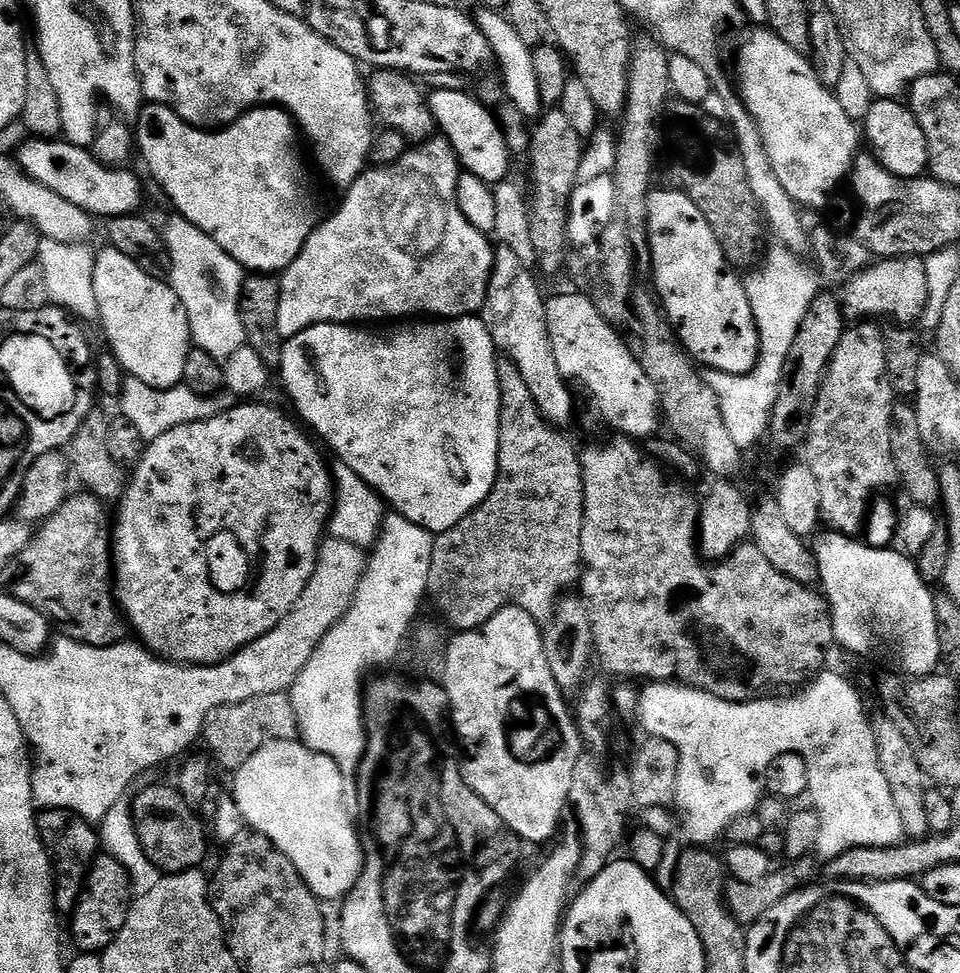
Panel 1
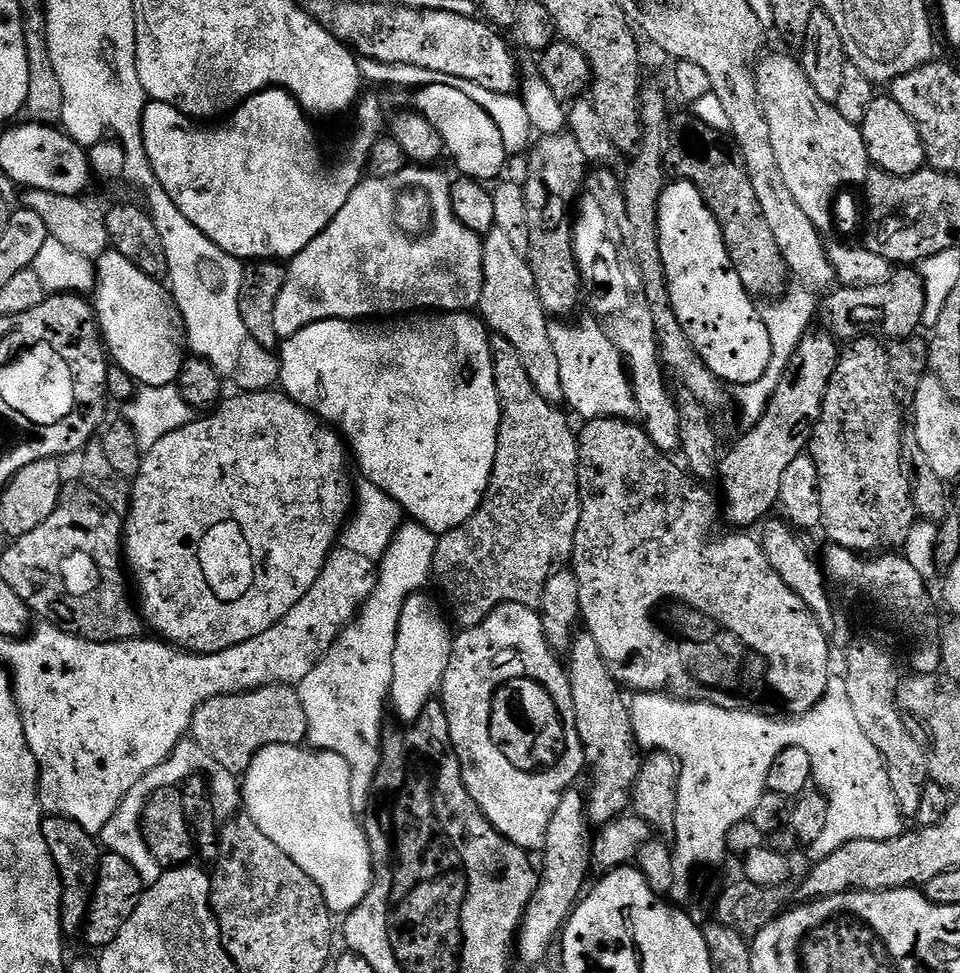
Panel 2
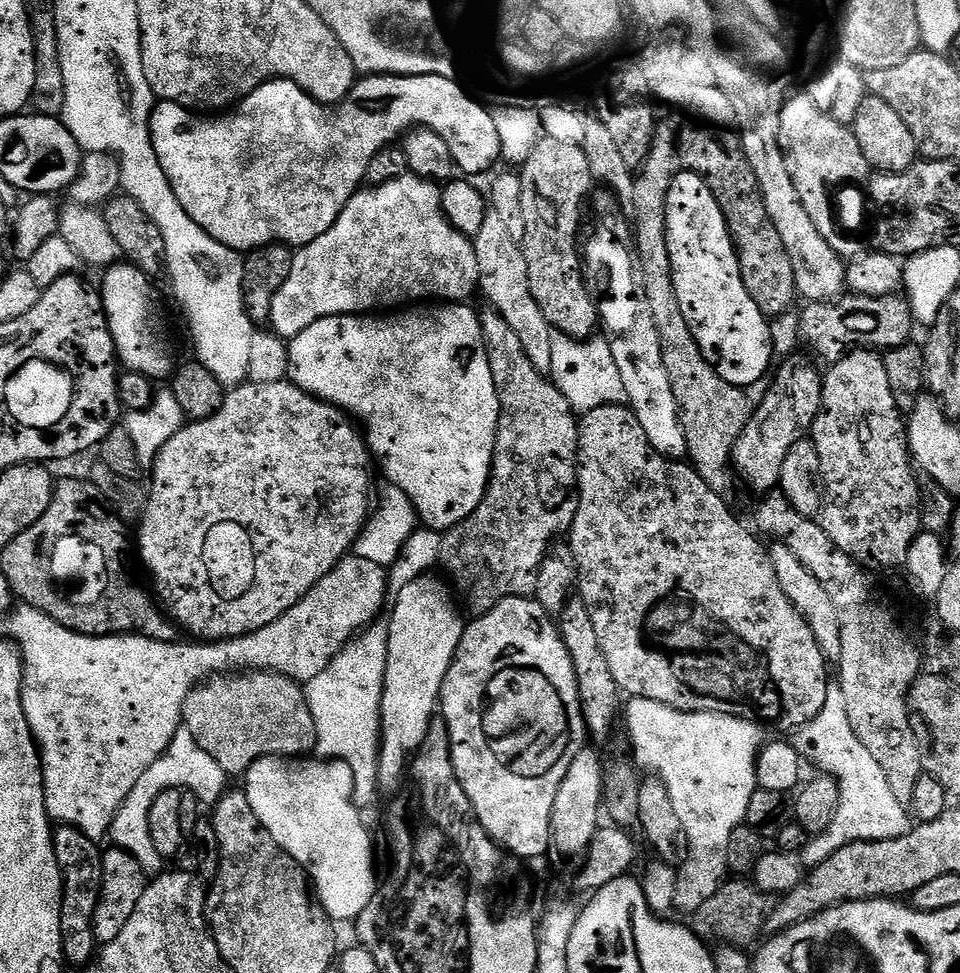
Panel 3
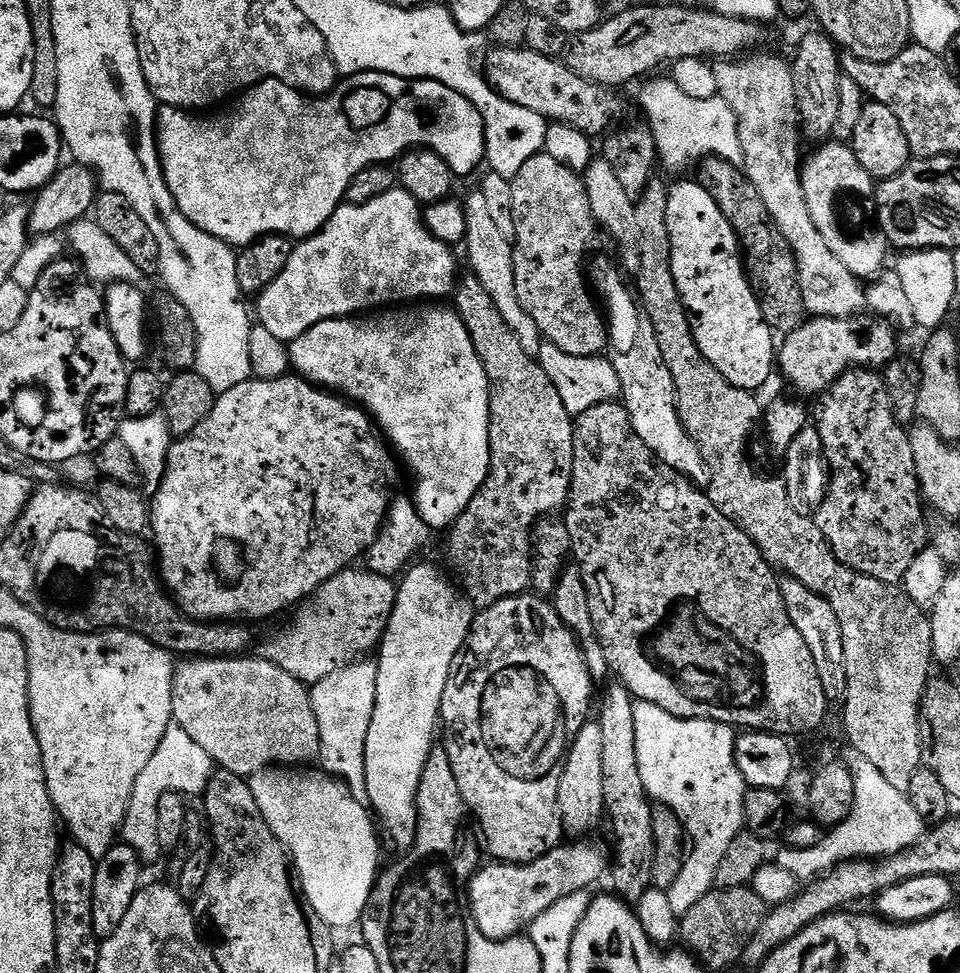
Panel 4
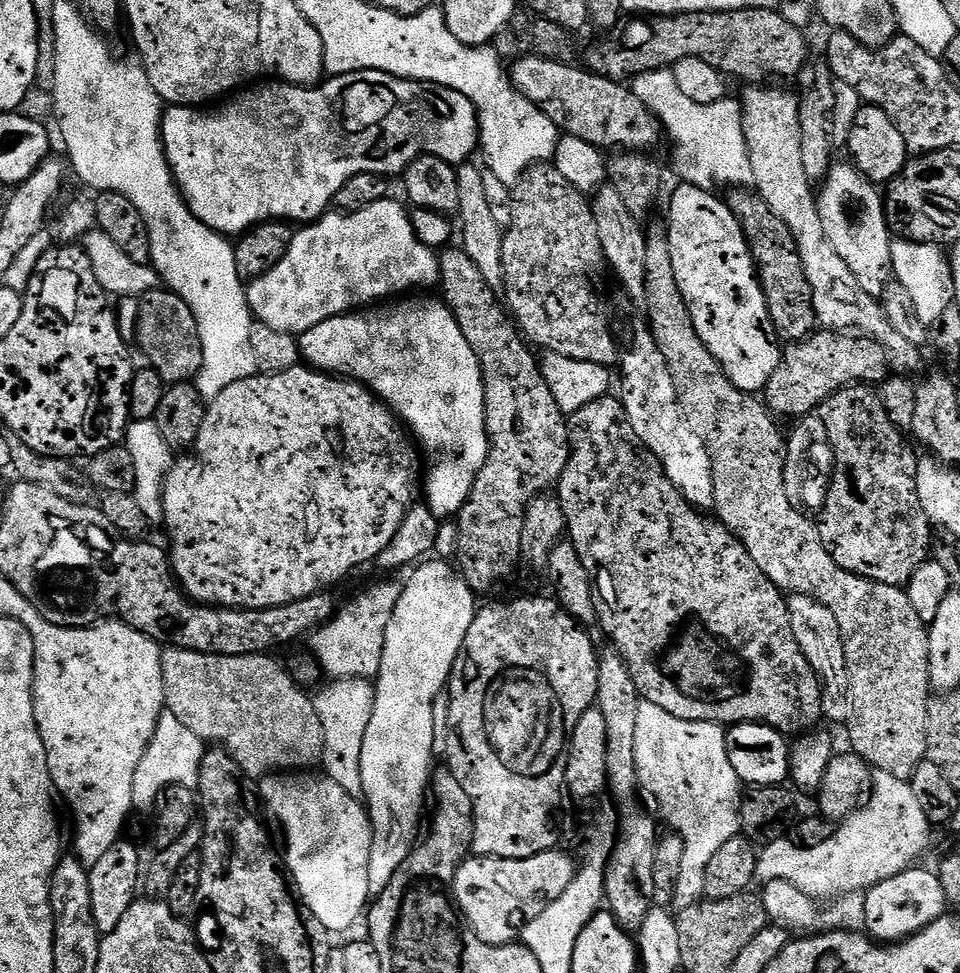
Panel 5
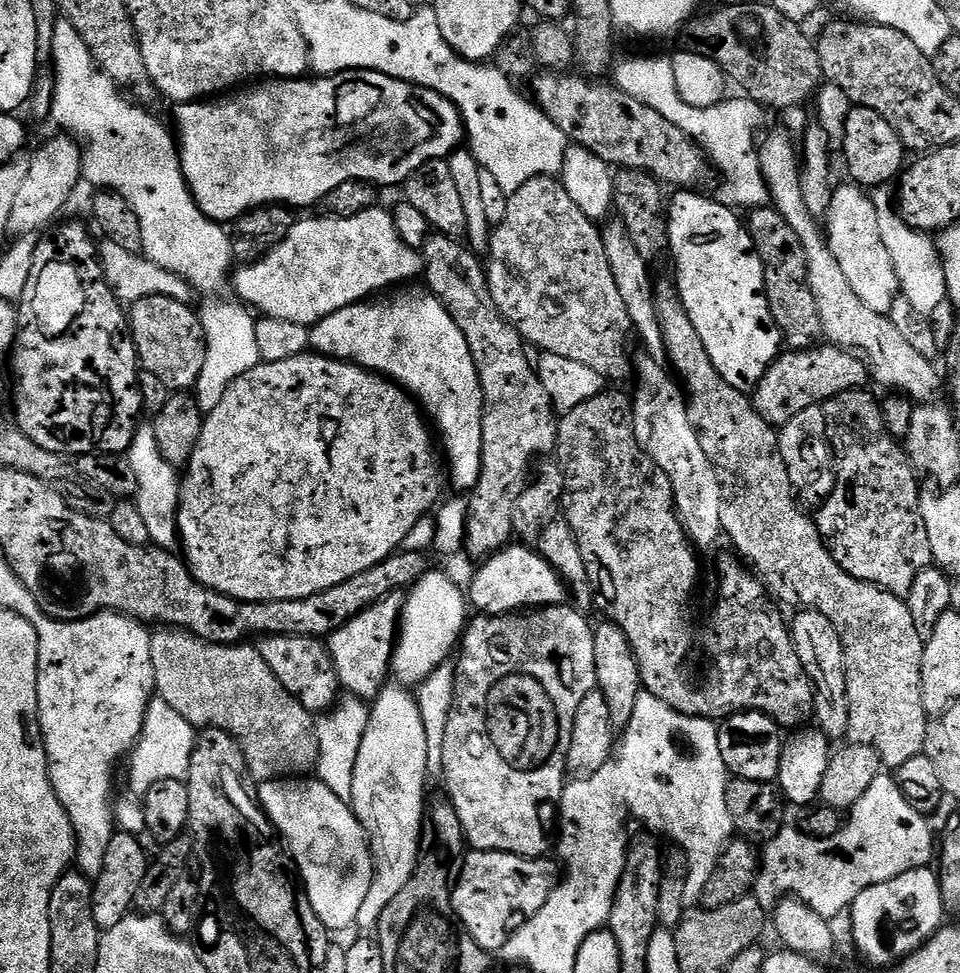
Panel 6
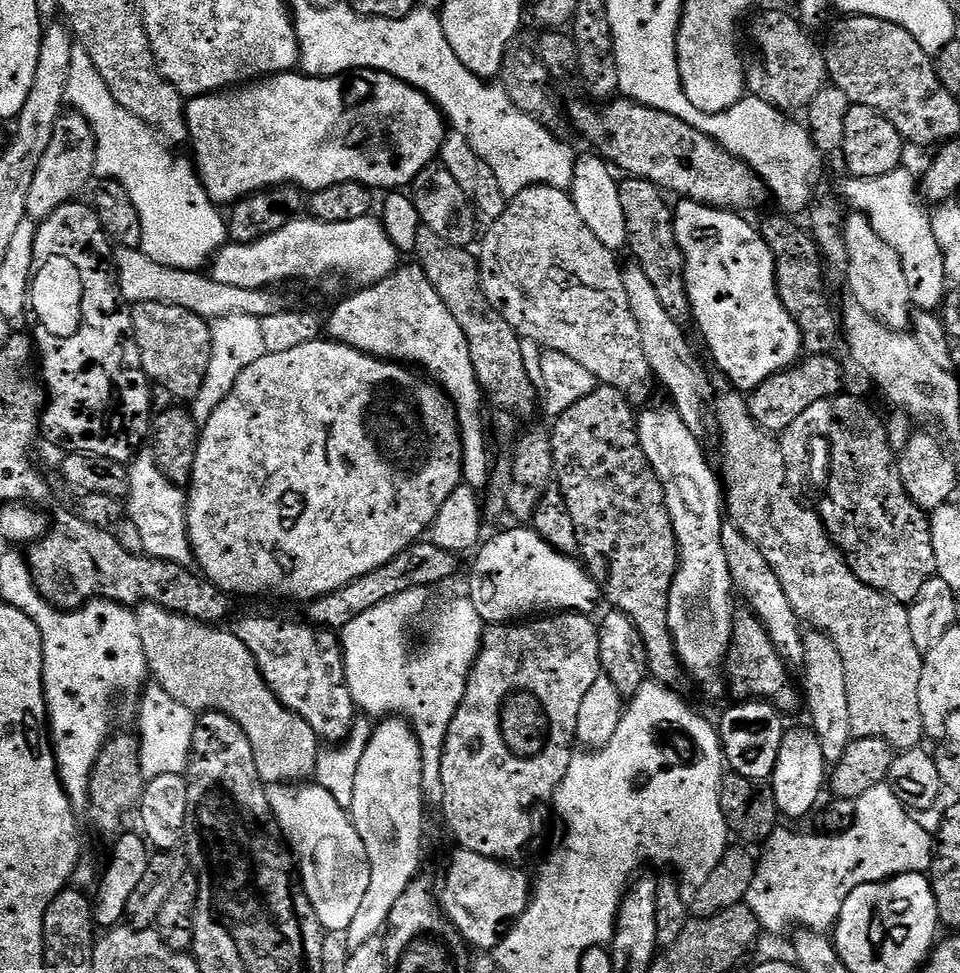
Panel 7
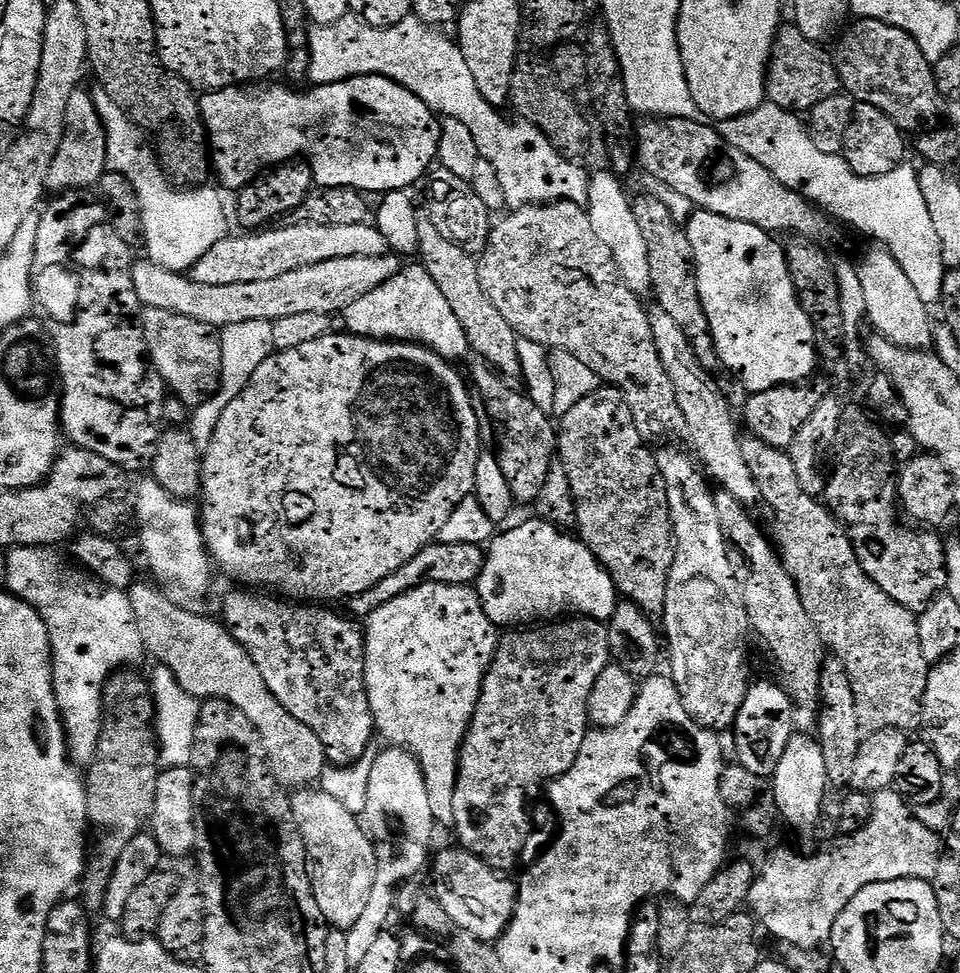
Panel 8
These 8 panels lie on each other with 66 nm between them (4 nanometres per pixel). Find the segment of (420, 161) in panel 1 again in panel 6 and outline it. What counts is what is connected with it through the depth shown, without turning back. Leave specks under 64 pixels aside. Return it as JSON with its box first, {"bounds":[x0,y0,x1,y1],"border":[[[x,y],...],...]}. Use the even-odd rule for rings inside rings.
{"bounds":[230,206,423,326],"border":[[[377,206],[362,214],[354,214],[354,218],[328,216],[323,219],[297,219],[295,226],[288,231],[281,244],[270,249],[261,260],[245,263],[235,269],[230,280],[231,287],[234,292],[236,288],[235,295],[249,309],[255,310],[260,316],[282,318],[282,322],[298,322],[311,326],[346,306],[375,297],[372,295],[383,288],[395,289],[397,286],[407,285],[404,284],[407,280],[423,273],[423,255],[402,240],[387,207],[384,209],[383,206]]]}

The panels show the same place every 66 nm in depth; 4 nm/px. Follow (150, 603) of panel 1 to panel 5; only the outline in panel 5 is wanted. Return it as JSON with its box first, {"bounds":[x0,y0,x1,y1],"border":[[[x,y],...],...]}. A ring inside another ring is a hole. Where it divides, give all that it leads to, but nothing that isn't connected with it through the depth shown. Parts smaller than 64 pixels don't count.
{"bounds":[163,366,417,608],"border":[[[297,366],[286,370],[285,372],[270,372],[267,374],[257,374],[246,378],[242,382],[234,382],[234,386],[226,386],[226,390],[222,390],[222,394],[218,394],[207,405],[204,413],[204,421],[196,435],[196,441],[191,449],[183,453],[184,456],[175,461],[168,477],[164,483],[164,522],[163,527],[168,528],[168,536],[172,539],[172,548],[170,547],[170,559],[172,561],[172,570],[176,574],[176,579],[180,582],[180,587],[184,589],[185,594],[195,600],[198,604],[215,604],[222,608],[269,608],[270,606],[282,606],[283,604],[293,604],[298,602],[298,598],[306,598],[315,592],[323,592],[331,589],[331,584],[336,584],[339,580],[344,580],[351,574],[355,568],[360,568],[363,564],[375,561],[382,554],[382,550],[386,550],[396,536],[398,530],[402,526],[402,522],[406,518],[406,514],[412,509],[413,504],[417,503],[416,496],[416,452],[411,439],[404,440],[405,433],[400,433],[401,425],[398,423],[398,417],[383,400],[379,400],[364,384],[358,383],[351,378],[341,378],[336,374],[321,372],[311,366]]]}

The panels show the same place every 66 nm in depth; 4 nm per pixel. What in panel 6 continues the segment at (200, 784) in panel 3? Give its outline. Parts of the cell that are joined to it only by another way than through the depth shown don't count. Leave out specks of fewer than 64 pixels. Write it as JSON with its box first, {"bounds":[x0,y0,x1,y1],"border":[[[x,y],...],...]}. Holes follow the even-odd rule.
{"bounds":[127,698,197,794],"border":[[[153,698],[148,703],[148,713],[144,716],[140,741],[132,749],[127,761],[129,786],[137,794],[143,794],[159,780],[187,781],[197,735],[197,729],[193,728],[190,722],[186,722],[186,718],[182,718],[182,714],[174,710],[174,706],[168,705],[165,700]]]}

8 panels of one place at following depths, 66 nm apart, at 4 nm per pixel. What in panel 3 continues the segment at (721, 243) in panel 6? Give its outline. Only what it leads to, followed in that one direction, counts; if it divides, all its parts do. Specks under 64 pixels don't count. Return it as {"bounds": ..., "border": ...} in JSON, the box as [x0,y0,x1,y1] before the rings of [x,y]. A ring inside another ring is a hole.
{"bounds":[664,171,773,390],"border":[[[677,171],[668,197],[664,200],[664,241],[668,243],[668,257],[672,267],[672,294],[676,298],[676,307],[679,308],[680,317],[684,319],[684,325],[694,338],[705,362],[726,382],[736,388],[748,390],[751,389],[751,384],[758,383],[764,375],[767,377],[773,367],[772,329],[769,317],[764,316],[762,310],[754,306],[754,298],[746,294],[746,286],[740,277],[740,263],[736,260],[733,245],[727,239],[724,241],[716,237],[716,232],[724,234],[727,231],[728,224],[724,220],[724,212],[705,181],[690,171]]]}

